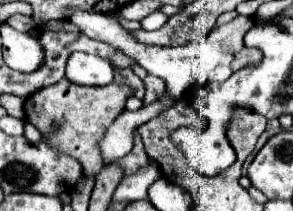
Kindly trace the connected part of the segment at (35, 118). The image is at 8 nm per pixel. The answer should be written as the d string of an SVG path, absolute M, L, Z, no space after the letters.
M60 80L60 84L42 88L40 92L28 96L24 102L24 114L42 134L50 134L52 126L56 124L58 130L54 132L54 136L50 136L52 144L58 146L62 152L74 156L82 164L86 176L94 176L104 168L98 144L104 138L110 124L116 120L116 116L124 110L126 98L130 94L132 90L122 84L88 88L88 86L68 84L66 80Z

